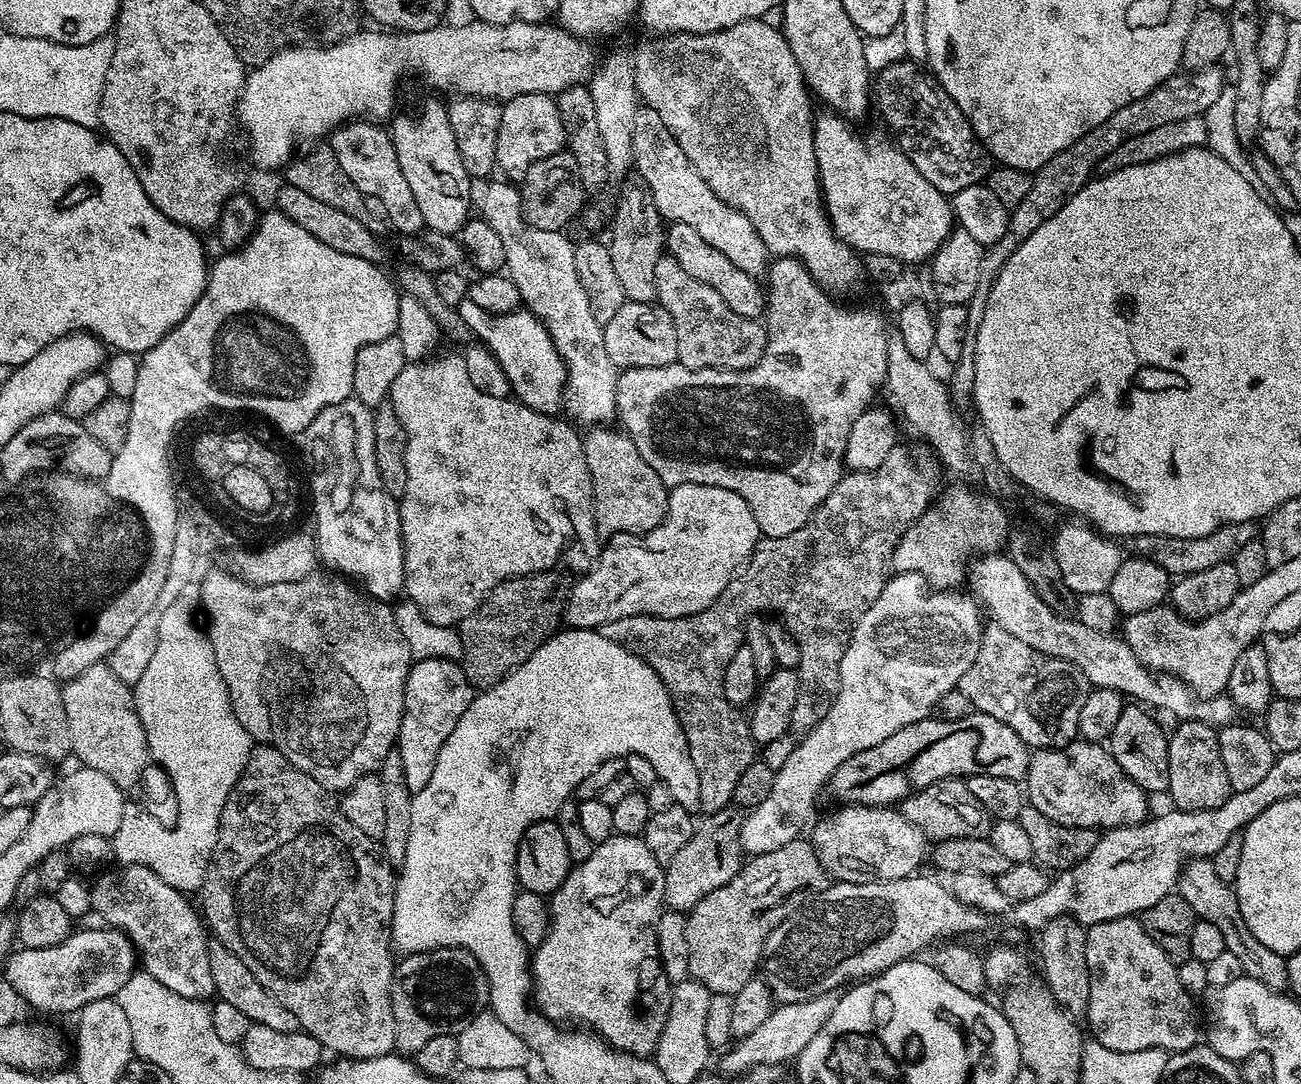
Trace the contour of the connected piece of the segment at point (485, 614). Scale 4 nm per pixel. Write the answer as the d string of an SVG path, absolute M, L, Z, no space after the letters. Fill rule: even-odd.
M553 570L503 580L480 601L478 610L458 625L464 643L462 667L473 689L483 690L502 682L561 627L570 587L567 578L563 571Z

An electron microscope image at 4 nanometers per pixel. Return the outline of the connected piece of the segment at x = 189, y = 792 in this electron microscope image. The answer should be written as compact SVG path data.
M191 583L182 590L182 594L178 594L178 598L174 598L174 602L163 607L162 622L158 622L158 647L154 649L142 678L138 678L134 685L136 709L146 730L151 759L167 766L173 794L179 799L181 807L173 826L165 831L149 830L146 834L138 834L134 847L140 851L139 859L145 865L159 872L162 879L175 882L184 890L199 889L216 845L224 803L244 772L254 747L251 734L244 729L242 722L238 722L230 706L230 694L226 690L226 682L222 682L222 674L218 672L218 662L214 660L214 650L207 641L207 633L203 627L196 628L192 611L197 611L199 602L200 589Z

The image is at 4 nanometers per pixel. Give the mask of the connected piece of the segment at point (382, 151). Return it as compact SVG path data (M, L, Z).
M353 118L331 132L330 147L334 158L338 158L338 166L342 166L342 174L352 177L360 193L364 197L379 198L385 204L390 228L409 238L425 231L420 207L418 202L414 202L410 186L406 186L406 178L402 175L402 166L398 166L398 154L387 127L368 118Z

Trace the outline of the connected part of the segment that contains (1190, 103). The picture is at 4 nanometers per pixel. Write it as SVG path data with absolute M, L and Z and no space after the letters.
M1213 66L1181 70L1176 75L1166 78L1166 82L1154 86L1154 90L1150 90L1150 94L1122 106L1122 110L1114 110L1114 114L1110 114L1110 118L1106 118L1106 122L1094 126L1094 130L1090 130L1082 138L1078 138L1078 142L1066 146L1066 150L1054 154L1054 158L1050 158L1050 162L1046 162L1046 166L1037 170L1033 175L1032 185L1026 198L1022 198L1022 202L1018 202L1018 206L1011 209L1006 234L1002 234L1002 238L998 238L998 242L989 244L983 249L980 281L977 289L974 290L972 300L966 305L969 333L974 334L978 330L978 326L982 322L982 314L986 310L992 283L1002 270L1002 266L1006 266L1010 254L1014 254L1014 250L1018 250L1018 246L1022 242L1026 242L1026 238L1030 238L1030 234L1034 234L1034 230L1038 230L1038 226L1042 226L1042 222L1046 222L1046 218L1054 218L1054 214L1058 214L1058 210L1062 210L1065 202L1074 194L1078 194L1078 190L1082 190L1082 186L1093 179L1102 158L1106 158L1106 154L1110 154L1110 150L1114 150L1114 146L1122 146L1122 142L1126 142L1126 138L1134 138L1134 134L1146 134L1146 130L1155 130L1156 127L1167 126L1170 122L1182 122L1182 118L1203 116L1210 110L1210 106L1217 101L1226 85L1222 69L1223 67Z

